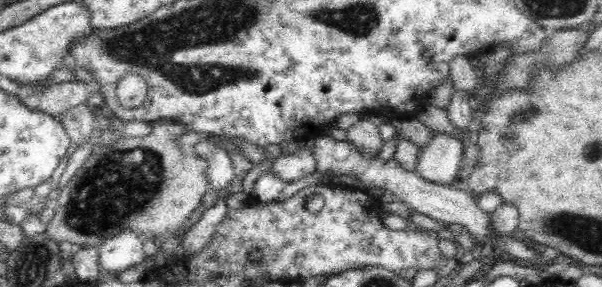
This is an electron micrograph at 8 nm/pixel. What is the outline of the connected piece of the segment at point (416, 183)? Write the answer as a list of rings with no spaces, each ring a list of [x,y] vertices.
[[[331,135],[315,138],[314,144],[311,153],[315,157],[317,171],[330,177],[352,175],[359,181],[362,181],[368,189],[371,187],[386,189],[417,213],[427,215],[427,217],[431,217],[431,219],[435,219],[435,221],[440,223],[449,225],[457,223],[457,225],[465,227],[477,242],[481,244],[490,243],[498,253],[507,252],[513,255],[515,259],[524,259],[542,266],[542,261],[545,259],[539,251],[531,249],[523,240],[517,239],[511,233],[501,236],[490,230],[491,213],[481,210],[477,206],[477,196],[471,195],[471,192],[463,185],[447,186],[429,183],[419,178],[415,172],[403,170],[393,158],[384,163],[379,158],[370,159],[370,157],[364,157],[348,141],[340,142]]]

